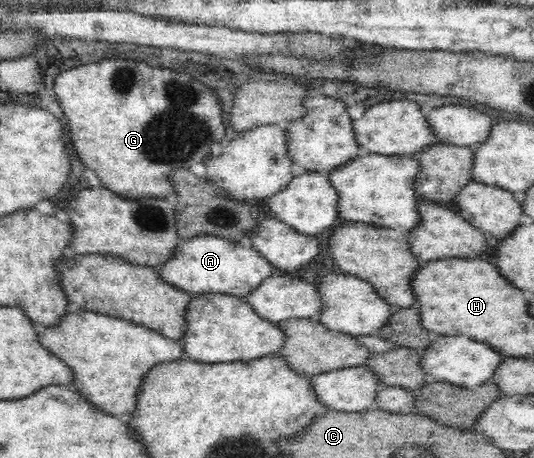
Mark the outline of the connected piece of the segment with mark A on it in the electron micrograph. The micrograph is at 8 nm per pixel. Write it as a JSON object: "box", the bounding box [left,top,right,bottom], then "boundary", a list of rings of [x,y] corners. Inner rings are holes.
{"box":[156,234,273,299],"boundary":[[[199,234],[192,239],[186,239],[182,245],[178,243],[172,257],[156,266],[158,276],[163,282],[166,282],[183,292],[190,294],[190,299],[204,293],[228,294],[233,296],[246,297],[252,293],[264,279],[273,275],[272,266],[268,260],[260,255],[257,249],[252,245],[240,243],[227,239],[222,239],[214,234]]]}

